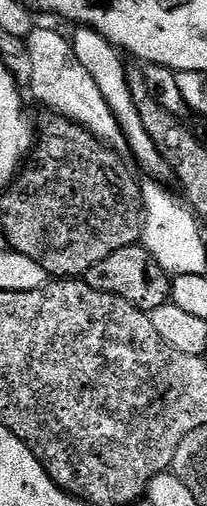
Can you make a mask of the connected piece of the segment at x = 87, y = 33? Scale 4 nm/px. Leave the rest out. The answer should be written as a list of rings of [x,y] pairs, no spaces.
[[[78,27],[76,31],[74,36],[71,36],[74,55],[88,69],[89,76],[93,76],[97,88],[101,91],[101,96],[104,97],[105,102],[109,104],[110,110],[117,117],[127,149],[129,148],[140,168],[147,174],[146,177],[159,182],[171,180],[174,177],[172,169],[169,168],[168,162],[161,156],[160,150],[145,131],[145,124],[141,121],[141,114],[133,102],[132,93],[129,92],[128,67],[121,60],[122,53],[107,38],[101,36],[98,30],[91,27]]]

